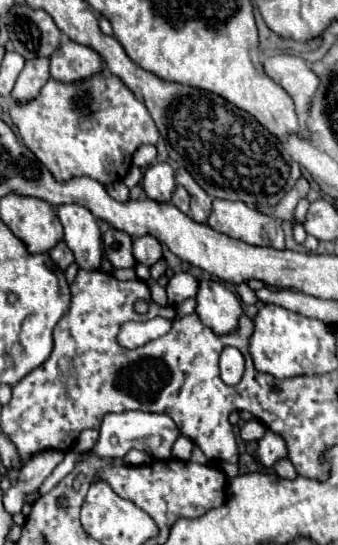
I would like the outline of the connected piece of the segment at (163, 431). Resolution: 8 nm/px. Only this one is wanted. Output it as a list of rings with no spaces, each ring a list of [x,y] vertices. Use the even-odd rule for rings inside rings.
[[[124,411],[124,413],[108,413],[100,423],[100,439],[94,445],[94,451],[100,457],[124,457],[130,449],[136,447],[154,455],[156,459],[168,459],[172,453],[174,441],[180,437],[180,429],[176,433],[176,423],[162,413],[144,413],[144,411]]]

